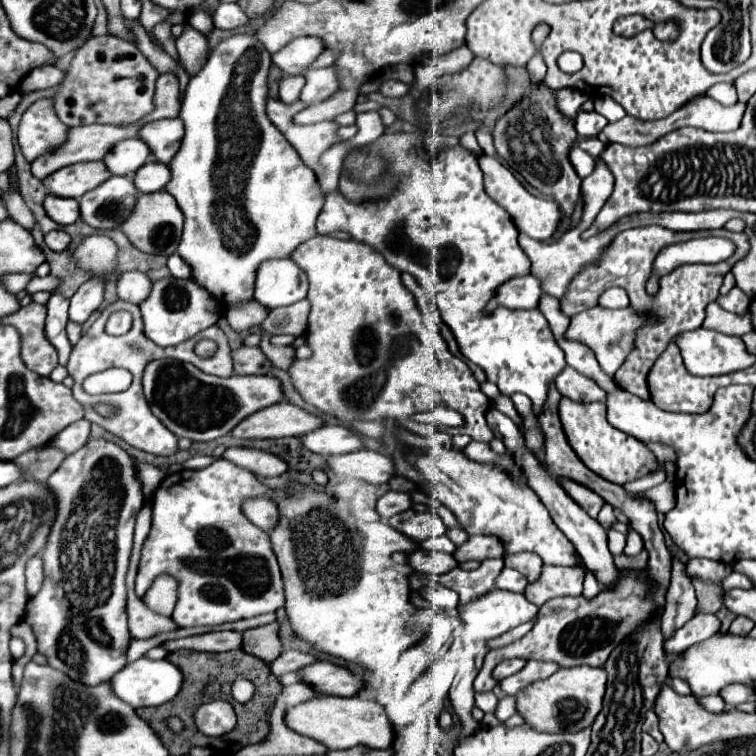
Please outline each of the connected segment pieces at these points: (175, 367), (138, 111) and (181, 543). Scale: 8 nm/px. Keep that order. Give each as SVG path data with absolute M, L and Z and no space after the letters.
M157 359L145 367L143 387L153 415L177 437L191 439L193 443L213 441L227 435L239 421L251 413L283 401L281 383L275 377L213 377L205 375L191 363L175 359Z
M113 35L91 37L83 47L77 49L63 81L59 83L59 89L53 95L55 111L69 127L91 123L131 125L155 109L153 97L157 77L159 71L137 49L137 45L131 45Z
M217 459L205 469L199 471L177 471L169 473L159 489L153 495L153 525L147 541L141 549L139 573L135 579L135 593L143 597L151 587L151 581L159 577L159 573L171 573L179 581L179 601L175 605L173 621L179 627L193 625L219 625L227 621L239 621L247 617L255 617L261 613L273 613L283 607L283 581L277 565L277 557L271 549L271 539L265 531L255 527L243 513L243 503L247 499L265 497L279 505L279 501L291 499L293 495L283 489L269 489L257 481L255 475L245 469Z

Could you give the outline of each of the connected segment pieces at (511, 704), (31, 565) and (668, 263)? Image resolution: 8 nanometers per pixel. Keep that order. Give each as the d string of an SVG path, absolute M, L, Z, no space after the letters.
M505 697L505 699L501 699L499 701L499 707L497 707L497 711L495 711L495 717L501 721L501 723L505 723L511 715L515 715L515 697Z
M35 555L35 557L31 557L27 561L25 577L27 577L27 591L29 591L29 595L35 595L41 589L41 583L43 583L43 561L41 561L39 555Z
M708 237L692 239L685 243L672 244L659 251L653 263L652 274L655 279L671 273L679 265L687 263L721 263L731 257L731 252L735 253L735 245L729 239L719 239L719 237Z

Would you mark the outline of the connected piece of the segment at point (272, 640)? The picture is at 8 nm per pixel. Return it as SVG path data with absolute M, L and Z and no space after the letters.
M269 623L269 625L255 627L255 629L247 629L243 633L243 645L241 645L241 649L245 653L253 655L253 657L259 657L261 661L267 661L267 663L271 663L273 659L277 659L277 657L273 657L273 655L281 653L281 641L279 641L279 635L277 635L277 623Z

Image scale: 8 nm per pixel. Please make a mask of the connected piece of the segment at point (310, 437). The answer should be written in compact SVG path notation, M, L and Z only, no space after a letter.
M323 425L311 433L301 435L301 443L307 451L319 455L341 455L361 449L361 439L339 425Z

